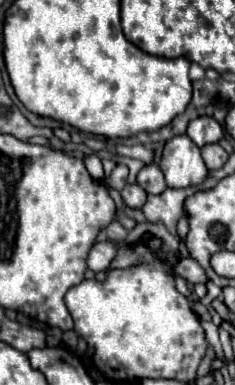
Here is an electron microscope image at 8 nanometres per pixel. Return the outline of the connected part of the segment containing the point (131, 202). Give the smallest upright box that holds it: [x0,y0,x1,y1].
[122,184,146,208]

